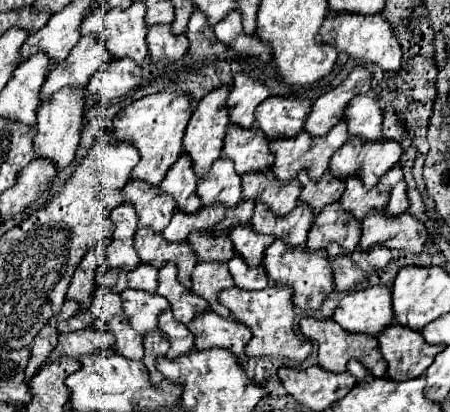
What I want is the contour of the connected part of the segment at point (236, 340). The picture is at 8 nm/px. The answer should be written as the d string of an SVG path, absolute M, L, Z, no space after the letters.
M207 308L207 312L203 312L203 316L197 316L195 320L191 320L191 326L187 326L193 336L195 336L195 348L203 350L203 348L213 348L213 346L221 346L221 348L229 348L231 352L235 352L235 356L239 358L239 362L245 366L245 346L251 340L251 330L237 322L233 316L231 320L223 320L219 314L211 312L211 308Z

